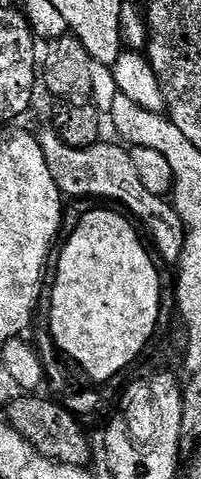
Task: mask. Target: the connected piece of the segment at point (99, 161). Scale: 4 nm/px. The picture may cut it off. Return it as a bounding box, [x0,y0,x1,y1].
[38,128,184,239]

